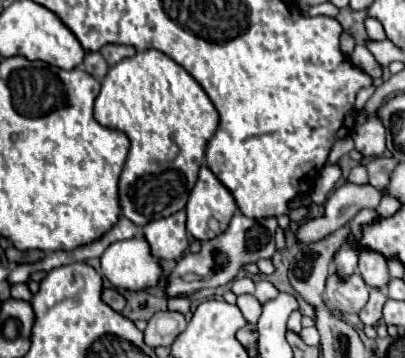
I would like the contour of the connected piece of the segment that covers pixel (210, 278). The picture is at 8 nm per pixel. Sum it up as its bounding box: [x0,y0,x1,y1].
[168,212,276,296]

